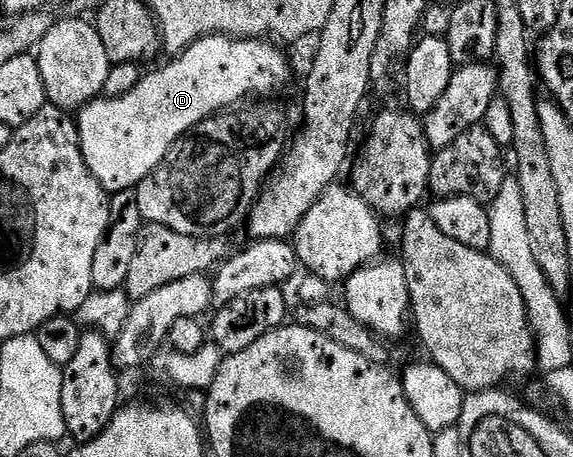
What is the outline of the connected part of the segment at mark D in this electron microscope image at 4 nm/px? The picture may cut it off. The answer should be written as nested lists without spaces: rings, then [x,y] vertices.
[[[205,35],[201,39],[196,39],[193,44],[185,51],[180,52],[176,57],[170,61],[166,67],[161,67],[158,71],[142,74],[139,85],[135,85],[135,89],[131,89],[122,95],[115,95],[112,97],[98,97],[86,107],[80,108],[79,114],[76,116],[77,131],[81,134],[81,152],[83,153],[87,165],[91,169],[93,176],[98,179],[106,191],[116,193],[116,191],[125,191],[136,188],[137,184],[141,183],[147,176],[149,176],[154,169],[167,157],[167,153],[175,146],[181,136],[192,129],[195,125],[199,125],[204,119],[209,119],[226,109],[232,108],[234,105],[240,104],[241,98],[244,95],[253,95],[256,91],[269,91],[273,87],[273,83],[285,83],[289,79],[289,59],[276,47],[276,42],[266,41],[261,37],[234,37],[232,35]]]

